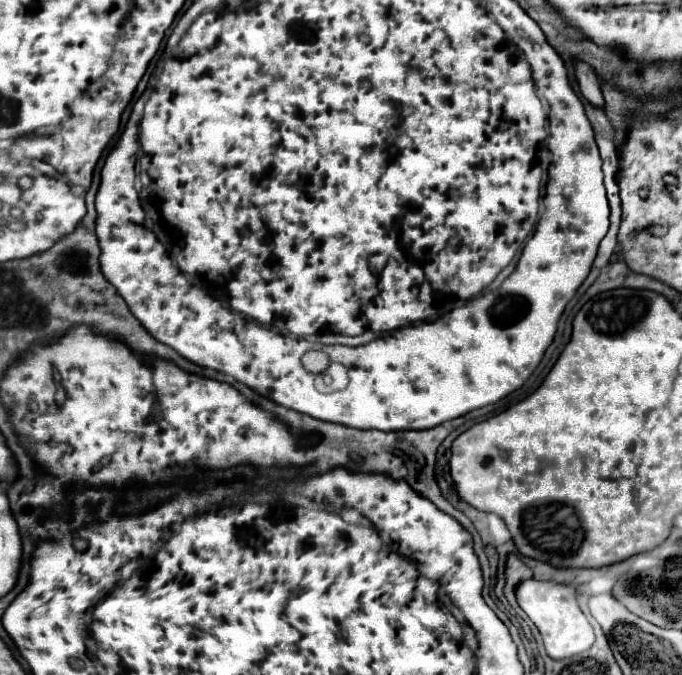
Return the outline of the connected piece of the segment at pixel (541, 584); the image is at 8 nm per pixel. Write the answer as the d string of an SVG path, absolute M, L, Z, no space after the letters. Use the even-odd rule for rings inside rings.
M527 579L517 587L517 603L521 609L529 615L529 619L537 625L545 651L551 659L565 659L569 655L577 655L581 651L587 651L593 641L595 633L593 627L589 625L587 617L577 605L577 591L571 585L559 585L553 581L537 581L537 579Z

